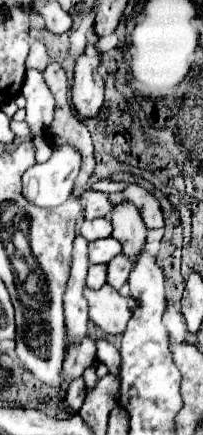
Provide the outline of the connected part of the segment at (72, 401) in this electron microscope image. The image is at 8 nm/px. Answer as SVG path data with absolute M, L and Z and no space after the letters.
M74 380L66 390L66 402L74 412L80 410L82 400L84 400L82 396L84 396L84 380Z

